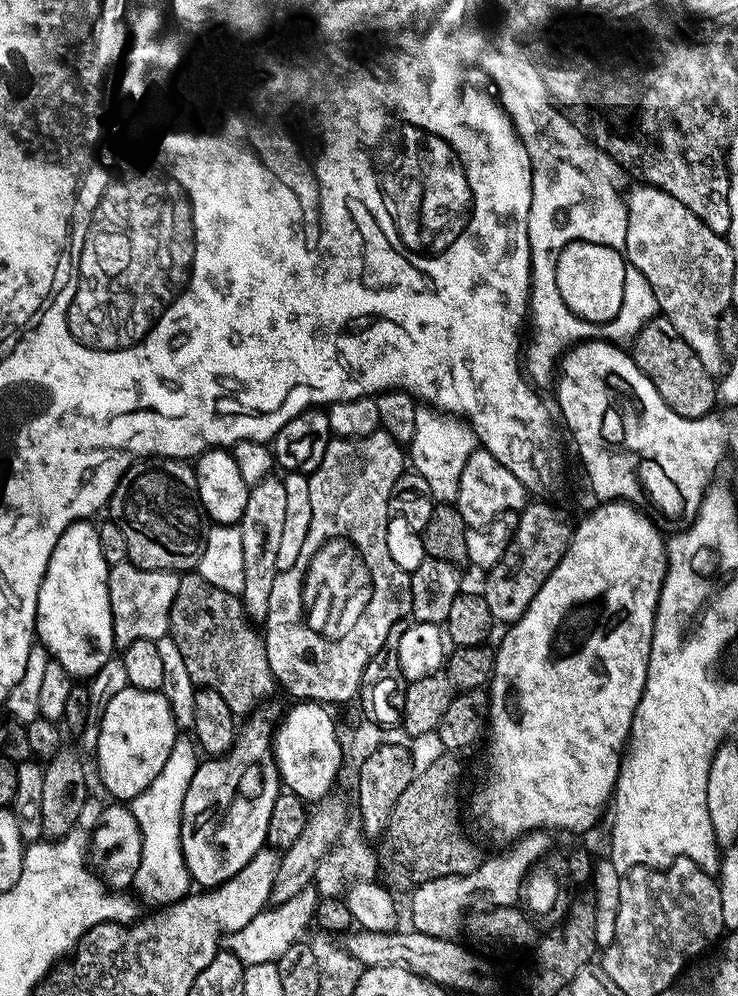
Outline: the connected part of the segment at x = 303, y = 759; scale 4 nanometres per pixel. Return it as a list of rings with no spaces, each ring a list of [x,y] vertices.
[[[296,702],[278,724],[274,732],[272,751],[276,757],[276,767],[280,769],[283,787],[306,802],[320,802],[329,795],[328,787],[336,780],[336,771],[344,764],[344,748],[340,745],[340,736],[336,733],[336,724],[327,707],[319,702]]]

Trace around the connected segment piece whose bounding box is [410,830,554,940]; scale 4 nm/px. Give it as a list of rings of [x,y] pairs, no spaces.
[[[537,830],[527,832],[519,840],[511,841],[501,856],[485,858],[474,870],[465,876],[451,876],[450,878],[434,878],[430,882],[422,882],[411,889],[412,896],[412,924],[415,931],[422,934],[437,936],[443,940],[455,937],[456,931],[461,931],[462,921],[465,919],[464,900],[473,896],[481,900],[481,905],[494,908],[511,908],[521,899],[529,872],[539,865],[554,845],[547,831]]]

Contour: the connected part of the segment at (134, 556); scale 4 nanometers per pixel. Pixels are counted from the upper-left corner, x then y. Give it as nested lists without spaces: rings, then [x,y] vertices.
[[[145,458],[132,464],[124,471],[124,477],[118,482],[106,508],[112,511],[109,512],[110,519],[122,526],[128,560],[134,566],[183,574],[199,565],[202,550],[206,550],[206,517],[200,506],[196,469],[191,463],[167,458]]]

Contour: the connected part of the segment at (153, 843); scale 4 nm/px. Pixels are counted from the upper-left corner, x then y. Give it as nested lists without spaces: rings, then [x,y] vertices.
[[[177,738],[174,750],[170,750],[170,758],[166,758],[166,766],[158,770],[158,778],[154,778],[154,782],[150,782],[142,794],[130,801],[142,834],[142,858],[136,871],[134,892],[145,905],[167,906],[189,895],[190,877],[180,845],[180,819],[186,790],[190,790],[190,778],[194,778],[196,773],[196,754],[198,755],[198,748],[191,739]]]

